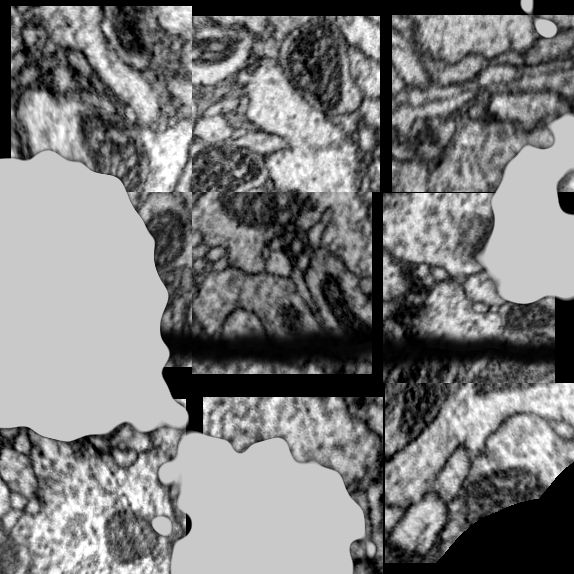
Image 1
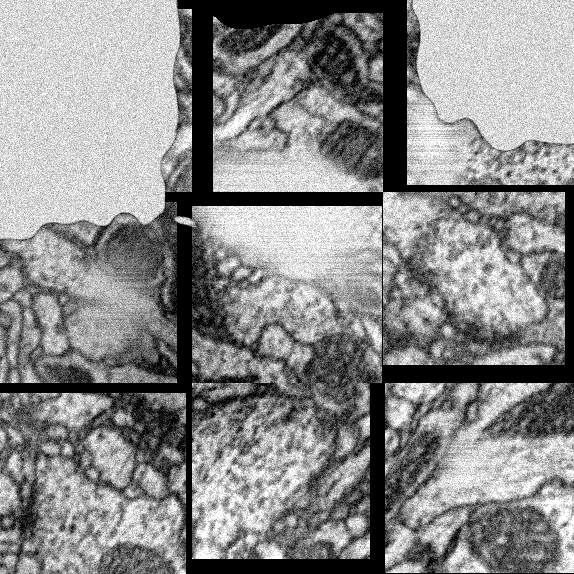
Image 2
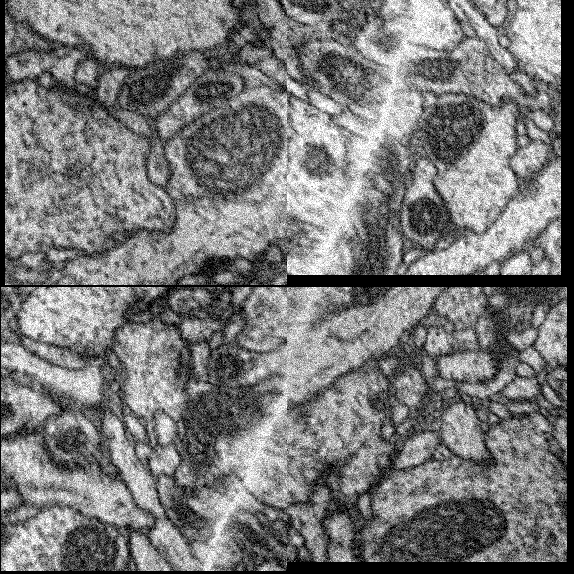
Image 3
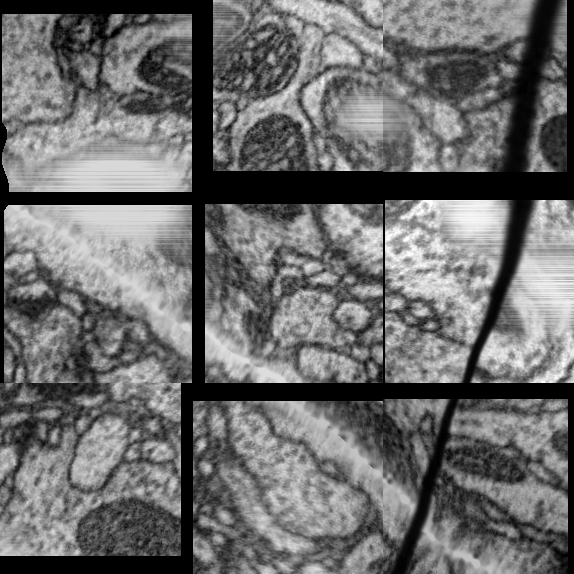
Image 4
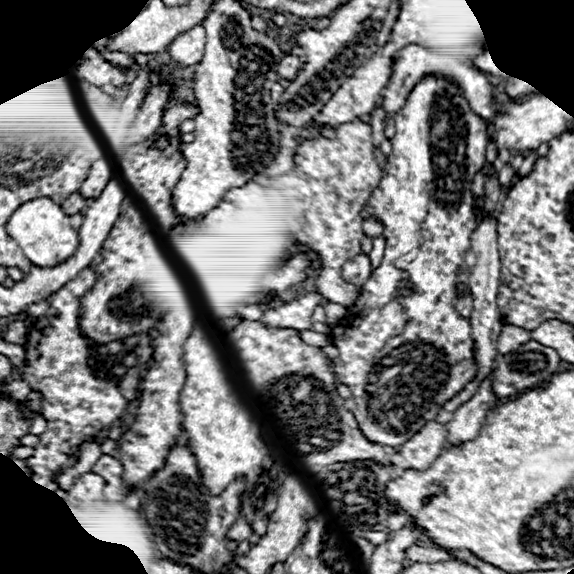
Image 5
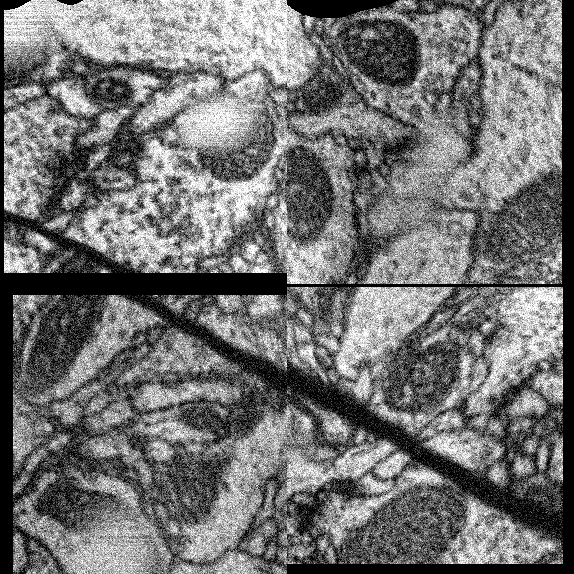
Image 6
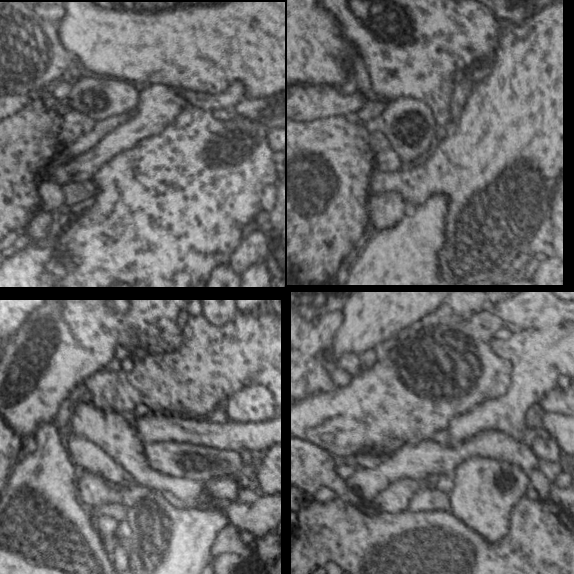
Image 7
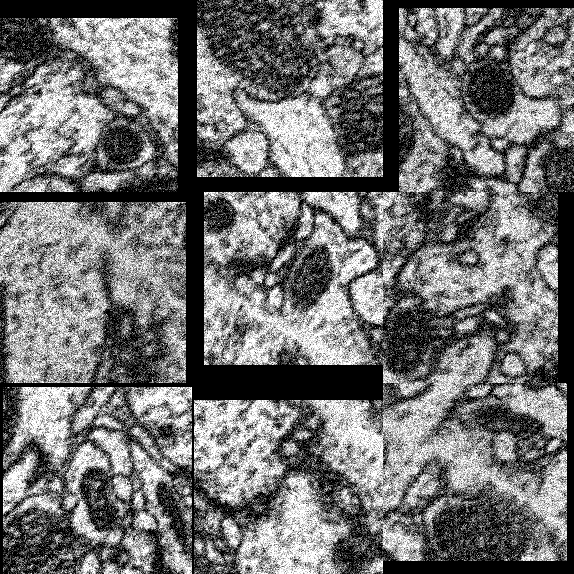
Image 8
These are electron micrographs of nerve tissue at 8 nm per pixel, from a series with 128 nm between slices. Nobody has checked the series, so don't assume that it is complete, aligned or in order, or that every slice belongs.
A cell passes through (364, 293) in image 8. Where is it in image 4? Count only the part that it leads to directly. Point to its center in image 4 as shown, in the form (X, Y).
(320, 363)

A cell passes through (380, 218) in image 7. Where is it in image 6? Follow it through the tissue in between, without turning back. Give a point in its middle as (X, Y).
(383, 221)

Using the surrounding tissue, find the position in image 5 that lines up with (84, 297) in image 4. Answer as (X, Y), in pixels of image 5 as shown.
(142, 403)

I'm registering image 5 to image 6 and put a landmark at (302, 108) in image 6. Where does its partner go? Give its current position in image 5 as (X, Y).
(356, 467)

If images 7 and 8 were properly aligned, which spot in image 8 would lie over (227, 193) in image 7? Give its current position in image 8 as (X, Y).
(229, 330)

